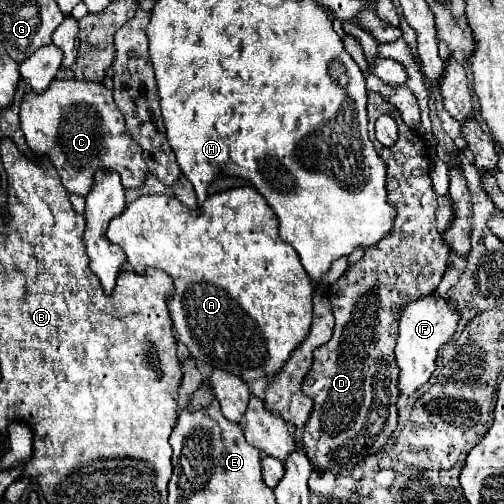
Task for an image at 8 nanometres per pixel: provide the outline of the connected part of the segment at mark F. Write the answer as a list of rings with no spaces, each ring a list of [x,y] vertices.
[[[427,295],[421,297],[405,307],[399,319],[399,337],[395,345],[395,361],[399,365],[399,383],[397,389],[401,395],[411,397],[423,383],[429,381],[429,377],[435,371],[435,359],[437,349],[451,339],[455,333],[455,327],[459,323],[459,315],[455,309],[451,309],[445,299]]]

